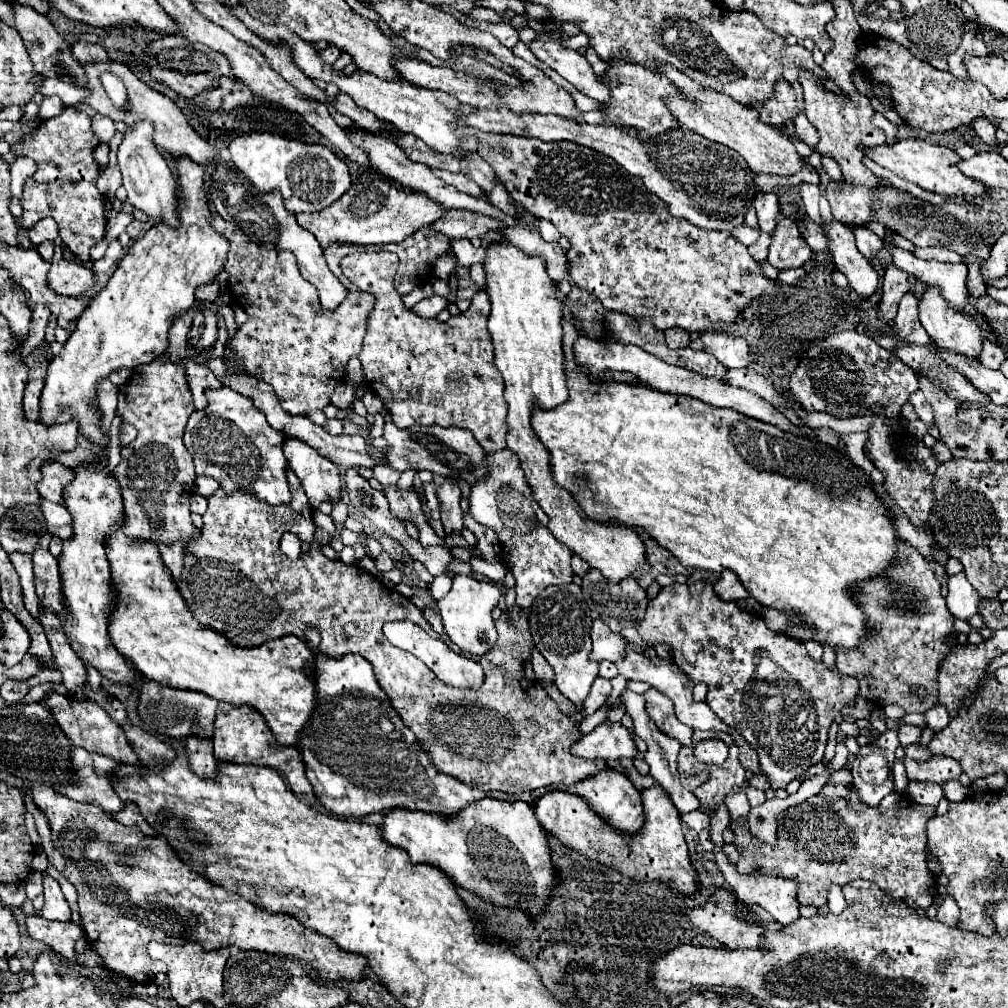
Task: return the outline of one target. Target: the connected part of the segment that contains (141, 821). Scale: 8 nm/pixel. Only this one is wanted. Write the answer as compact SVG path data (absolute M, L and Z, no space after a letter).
M128 803L120 813L116 813L114 815L122 825L136 825L142 833L146 833L146 835L150 835L150 837L158 837L158 831L142 817L142 813L140 813L140 809L138 809L138 805L136 803Z

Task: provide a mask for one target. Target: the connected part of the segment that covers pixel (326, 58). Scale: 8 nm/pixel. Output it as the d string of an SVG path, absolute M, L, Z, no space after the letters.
M329 44L328 48L319 51L320 58L323 63L333 65L340 57L342 50L333 44Z

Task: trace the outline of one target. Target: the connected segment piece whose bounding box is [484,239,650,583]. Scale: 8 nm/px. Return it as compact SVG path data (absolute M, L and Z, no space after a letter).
M508 239L500 243L490 243L486 247L484 259L486 271L486 293L490 295L492 311L488 319L488 331L494 343L496 367L504 377L508 401L508 449L518 455L520 467L532 489L536 503L544 509L550 523L550 533L564 545L568 545L578 557L582 557L592 569L600 571L608 581L622 581L628 577L640 579L650 571L646 563L646 547L636 531L620 525L602 525L590 521L574 497L560 487L550 475L550 455L540 439L534 435L530 425L532 403L538 401L540 407L552 409L568 399L566 375L564 375L564 353L562 353L562 301L556 297L554 281L546 273L544 259L530 257Z

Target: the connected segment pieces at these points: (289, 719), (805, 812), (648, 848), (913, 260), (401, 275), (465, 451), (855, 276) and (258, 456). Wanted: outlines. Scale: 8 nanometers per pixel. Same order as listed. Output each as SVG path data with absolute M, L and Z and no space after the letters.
M118 531L108 537L106 555L112 565L112 583L118 591L118 605L110 617L114 647L146 679L176 689L200 691L236 707L248 705L266 717L278 743L296 745L316 701L314 675L310 675L314 653L306 649L304 641L286 635L258 647L234 647L226 637L194 619L166 573L154 543L132 541Z
M828 783L818 795L786 809L784 815L778 817L774 845L762 843L758 837L754 837L748 829L746 817L732 821L730 827L734 831L732 845L740 853L740 871L752 873L754 869L762 869L768 875L794 879L798 883L798 901L802 905L808 905L808 899L812 903L818 903L814 899L818 897L818 893L824 891L824 883L848 883L852 879L866 879L870 883L876 883L884 893L892 895L894 899L914 899L922 909L928 909L934 901L936 883L932 871L928 871L926 865L926 821L935 815L936 806L920 805L898 793L890 793L886 799L882 799L878 807L866 807L866 803L858 799L854 785Z
M660 785L642 793L642 805L646 823L642 831L632 837L622 837L620 831L616 831L594 811L590 811L586 801L582 801L578 795L570 795L564 791L550 791L542 795L536 801L534 811L546 833L560 839L562 845L574 849L576 853L602 865L614 867L634 881L662 881L668 887L676 889L680 895L694 895L698 889L698 873L688 857L678 809Z
M884 245L882 249L884 249L884 251L878 251L878 261L882 263L884 269L892 263L894 267L900 267L900 269L906 271L908 275L920 279L924 285L938 285L940 291L942 291L942 295L944 295L944 299L946 299L950 305L954 305L956 309L962 309L966 315L970 315L970 317L980 325L980 329L986 331L988 339L994 341L994 343L998 343L998 339L996 339L996 335L992 333L992 329L990 329L990 325L986 323L986 319L984 319L982 315L978 315L978 313L974 311L974 307L968 303L968 293L966 293L966 275L968 275L968 269L966 269L964 263L954 265L954 263L940 263L940 261L922 261L922 259L914 257L910 251L904 251L904 249L898 249L898 247L886 247L886 245Z
M420 227L414 235L406 237L402 243L382 245L386 251L394 251L400 259L400 269L396 275L396 291L400 295L410 293L420 281L426 281L434 261L448 249L446 235L434 231L432 227Z
M394 423L384 425L384 439L388 441L388 453L386 459L388 463L398 469L426 469L444 477L454 477L454 479L464 479L470 485L474 481L480 481L488 473L488 465L482 463L486 457L486 451L482 451L480 443L474 439L474 435L466 429L458 427L410 427L410 429L398 429Z
M838 221L822 225L822 231L828 239L828 253L836 269L846 275L852 289L860 296L869 298L878 287L878 273L864 255L858 255L854 233Z
M220 387L206 391L208 407L194 411L184 431L184 445L194 457L196 475L208 475L220 483L228 493L246 491L270 505L290 503L290 489L286 481L286 457L282 445L286 437L272 429L266 417L254 407L252 399Z

